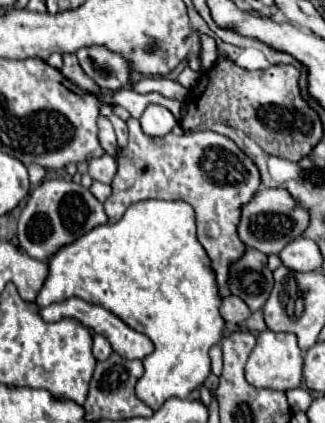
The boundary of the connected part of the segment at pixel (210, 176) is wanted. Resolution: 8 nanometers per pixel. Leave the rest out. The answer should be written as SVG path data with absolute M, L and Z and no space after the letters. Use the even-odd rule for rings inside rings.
M130 118L126 124L128 144L116 154L118 172L112 180L112 194L104 202L110 222L118 222L124 216L126 208L140 200L162 198L188 202L196 212L198 240L212 260L216 282L226 290L230 266L238 262L248 250L238 236L238 224L242 206L254 198L258 186L262 184L258 166L236 146L234 140L218 132L198 130L184 136L166 134L162 138L152 138L142 132L138 120ZM212 224L214 228L218 228L218 236L216 230L214 234L208 232Z

